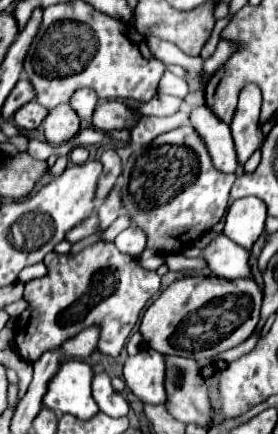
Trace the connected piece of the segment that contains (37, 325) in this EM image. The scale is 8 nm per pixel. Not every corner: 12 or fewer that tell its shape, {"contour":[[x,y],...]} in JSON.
{"contour":[[98,241],[28,281],[26,361],[90,325],[118,356],[156,271]]}

